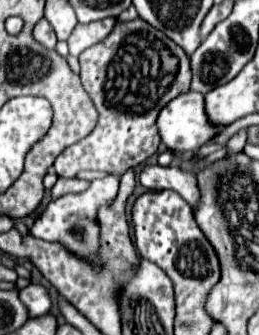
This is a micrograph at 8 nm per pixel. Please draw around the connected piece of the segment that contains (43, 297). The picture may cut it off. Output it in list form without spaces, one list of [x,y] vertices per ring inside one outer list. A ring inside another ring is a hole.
[[[28,285],[24,289],[20,289],[20,299],[24,301],[24,305],[28,307],[30,311],[30,317],[40,317],[40,315],[46,315],[52,307],[52,299],[50,299],[50,293],[46,287],[42,285]]]

